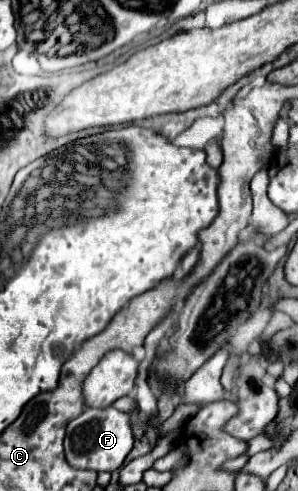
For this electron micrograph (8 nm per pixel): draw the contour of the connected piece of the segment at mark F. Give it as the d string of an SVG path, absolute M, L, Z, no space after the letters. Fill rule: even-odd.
M114 406L108 408L86 408L82 416L74 418L66 428L64 438L64 452L66 460L76 468L86 468L94 472L114 472L118 470L126 456L134 446L134 434L130 428L130 420L126 412L116 410Z

